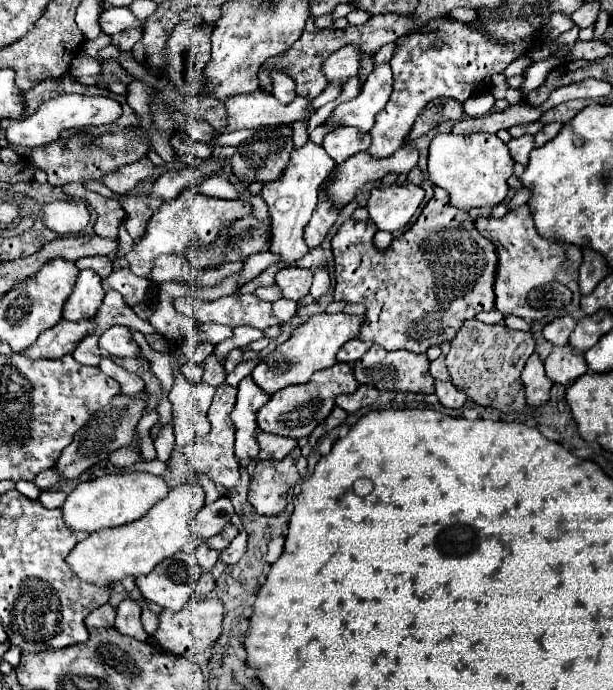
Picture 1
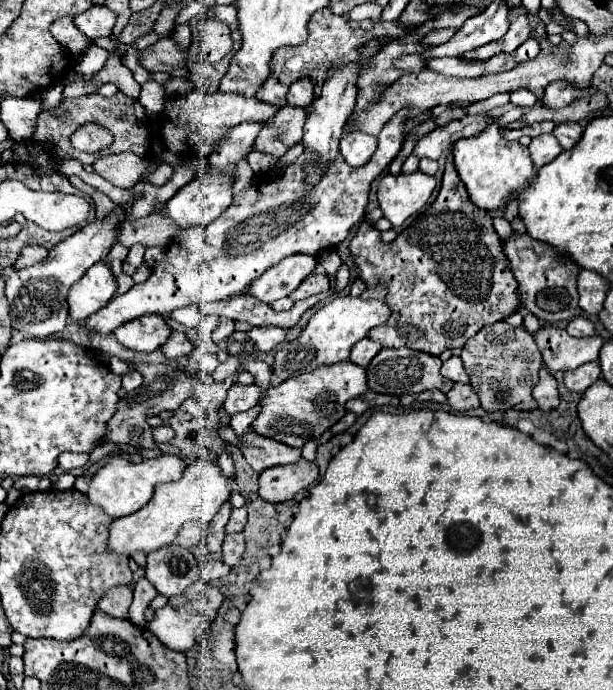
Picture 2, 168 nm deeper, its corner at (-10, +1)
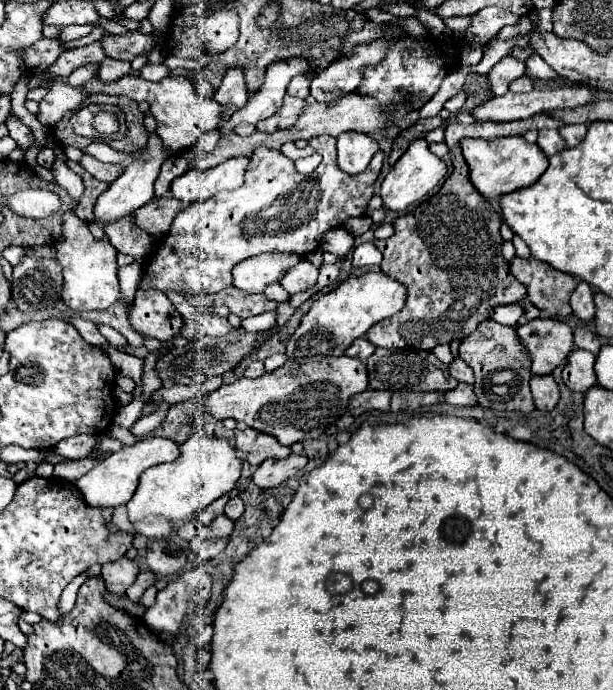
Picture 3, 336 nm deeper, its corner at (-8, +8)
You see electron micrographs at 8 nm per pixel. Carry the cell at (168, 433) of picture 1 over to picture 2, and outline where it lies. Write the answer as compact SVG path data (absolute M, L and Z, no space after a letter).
M163 425L163 427L155 427L153 429L153 439L157 441L157 443L171 443L171 439L175 437L175 433L171 431L171 427L169 425Z

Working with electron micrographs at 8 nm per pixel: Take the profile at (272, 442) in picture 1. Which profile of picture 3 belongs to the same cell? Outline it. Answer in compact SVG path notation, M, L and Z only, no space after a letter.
M247 428L243 432L235 430L235 446L245 454L251 466L259 466L267 458L287 458L291 454L291 450L287 446L281 446L273 436L261 434L253 428Z

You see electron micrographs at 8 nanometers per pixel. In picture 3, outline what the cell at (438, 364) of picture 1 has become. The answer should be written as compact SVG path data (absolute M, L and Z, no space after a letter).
M455 358L449 366L449 374L457 380L457 382L465 382L465 384L473 384L473 372L471 368L461 360L461 358Z

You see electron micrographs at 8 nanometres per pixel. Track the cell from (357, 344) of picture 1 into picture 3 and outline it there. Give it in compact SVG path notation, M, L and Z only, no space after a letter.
M357 338L349 348L347 348L347 356L351 358L359 358L359 360L367 360L371 354L375 352L375 346L367 340L367 338Z

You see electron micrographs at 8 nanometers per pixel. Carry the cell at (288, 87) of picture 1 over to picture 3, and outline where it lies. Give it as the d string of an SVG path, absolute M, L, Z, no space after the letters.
M295 76L287 86L287 94L297 96L297 98L307 98L309 96L309 78Z

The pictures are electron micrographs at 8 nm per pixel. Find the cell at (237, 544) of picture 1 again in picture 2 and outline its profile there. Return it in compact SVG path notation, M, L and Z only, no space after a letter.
M241 533L235 535L227 535L223 541L223 561L229 567L235 567L245 555L245 539Z

